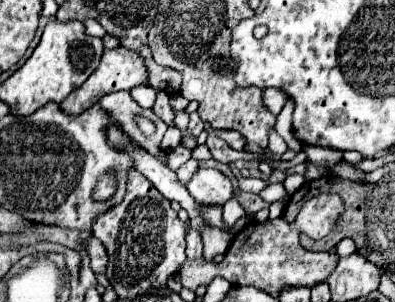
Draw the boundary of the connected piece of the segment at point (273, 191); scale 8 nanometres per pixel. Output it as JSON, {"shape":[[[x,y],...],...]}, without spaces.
{"shape":[[[274,183],[267,186],[262,192],[260,196],[266,202],[272,203],[278,200],[288,199],[289,195],[284,188],[283,183]]]}

